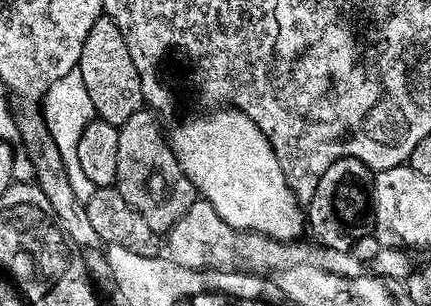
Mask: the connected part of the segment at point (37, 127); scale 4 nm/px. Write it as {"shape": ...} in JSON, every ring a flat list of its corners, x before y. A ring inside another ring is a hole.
{"shape":[[34,111,22,118,19,116,16,124,17,136,26,144,25,152,34,164,36,184,42,188,44,195,48,195,48,203,52,203,54,216,58,218,58,223,66,233,71,246,79,250,99,248,100,242,96,235,96,227,92,227,85,204,76,197,76,192,72,189,72,183,69,182,66,174,66,165,61,159,56,143,46,129,46,121,42,118,41,112]]}

